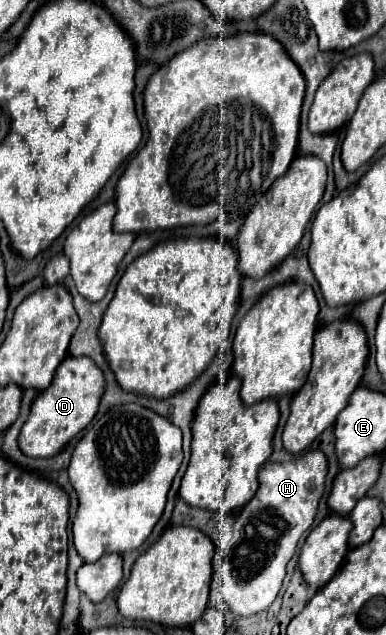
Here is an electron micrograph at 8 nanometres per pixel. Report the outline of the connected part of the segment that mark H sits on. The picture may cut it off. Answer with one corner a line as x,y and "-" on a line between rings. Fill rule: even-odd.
320,449
308,451
300,459
266,463
260,469
260,487
242,507
234,523
234,543
224,553
224,561
216,571
222,599
234,615
256,615
266,611
276,599
296,545
314,523
318,501
324,495
326,473
328,461

